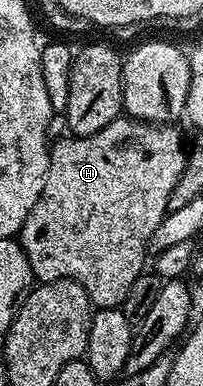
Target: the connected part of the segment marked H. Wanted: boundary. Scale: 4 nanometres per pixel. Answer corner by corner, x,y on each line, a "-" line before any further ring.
118,118
111,121
103,130
99,130
90,136
70,135
69,140
61,140
49,149
49,169
43,182
43,194
39,202
27,214
19,233
19,239
23,250
27,254
27,262
31,262
31,270
38,281
47,280
74,280
87,290
89,301
97,308
121,308
127,298
127,290
131,290
131,282
143,274
141,268
145,264
145,251
151,248
151,241
155,234
155,226
165,217
169,211
169,195
175,190
175,182
179,182
179,174
185,169
187,144
181,141
181,132
173,124
144,124
141,120
132,118

